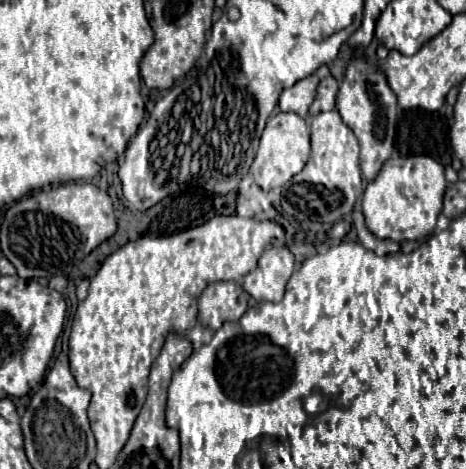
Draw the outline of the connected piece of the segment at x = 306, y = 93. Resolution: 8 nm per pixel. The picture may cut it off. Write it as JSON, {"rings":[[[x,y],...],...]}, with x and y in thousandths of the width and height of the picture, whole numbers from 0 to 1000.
{"rings":[[[672,156],[663,160],[659,168],[646,168],[642,177],[633,177],[629,186],[620,190],[607,190],[603,203],[599,203],[599,232],[603,237],[624,237],[624,241],[637,241],[646,245],[650,254],[659,254],[663,245],[663,224],[672,220],[676,211],[676,198],[680,198],[680,181],[689,173],[689,156]]]}

